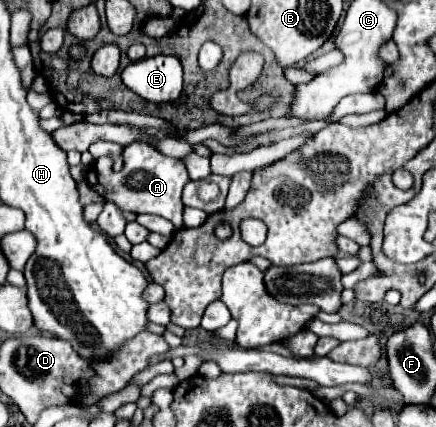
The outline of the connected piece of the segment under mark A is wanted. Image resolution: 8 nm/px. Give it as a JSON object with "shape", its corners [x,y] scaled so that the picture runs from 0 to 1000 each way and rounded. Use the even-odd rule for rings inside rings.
{"shape":[[[303,333],[284,347],[284,393],[266,403],[257,393],[252,370],[225,370],[220,384],[206,389],[197,403],[197,426],[211,436],[229,459],[239,459],[248,473],[266,478],[275,492],[312,496],[312,501],[358,501],[381,515],[390,515],[404,534],[422,534],[417,520],[417,440],[427,426],[436,426],[427,389],[404,375],[367,361],[344,337],[330,333]]]}

